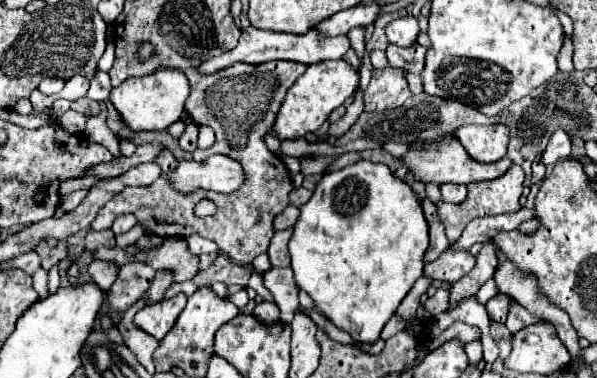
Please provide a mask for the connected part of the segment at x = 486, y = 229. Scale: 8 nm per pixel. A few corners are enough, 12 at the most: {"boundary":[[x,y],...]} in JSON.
{"boundary":[[533,208],[475,218],[451,250],[469,250],[533,218]]}

